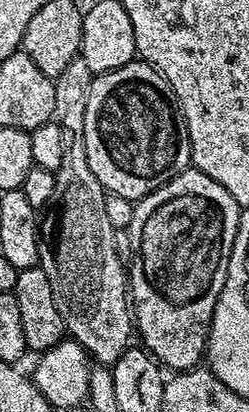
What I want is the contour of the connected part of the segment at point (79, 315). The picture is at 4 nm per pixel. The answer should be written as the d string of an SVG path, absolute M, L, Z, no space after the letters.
M77 57L74 60L70 60L70 64L66 64L62 76L58 76L54 80L54 118L61 126L64 151L62 152L62 164L56 169L54 196L50 203L52 215L48 218L48 226L46 222L46 224L40 227L38 252L40 253L39 266L46 272L46 276L50 276L50 292L54 292L54 304L58 304L58 312L64 321L65 331L88 351L88 357L93 363L111 368L118 360L118 356L122 356L122 352L126 352L130 343L133 341L134 315L130 309L130 291L126 281L126 266L118 256L118 252L114 246L114 229L110 224L109 217L106 216L106 191L98 180L98 176L94 176L94 172L90 172L90 160L86 160L86 100L90 96L90 84L92 83L93 77L90 68L86 68L86 60Z

